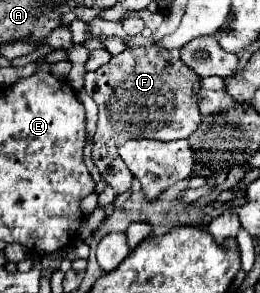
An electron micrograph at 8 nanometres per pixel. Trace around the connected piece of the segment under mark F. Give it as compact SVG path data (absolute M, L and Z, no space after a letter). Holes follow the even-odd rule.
M159 43L147 47L125 49L119 55L85 75L85 91L99 107L99 123L93 141L93 163L97 165L101 177L113 187L115 195L131 189L131 171L123 165L117 155L117 147L129 137L151 137L161 141L187 139L199 125L199 77L191 73L179 59ZM167 103L167 105L165 105Z

